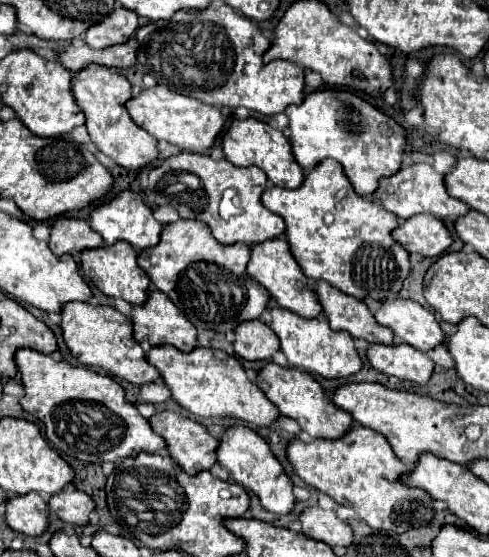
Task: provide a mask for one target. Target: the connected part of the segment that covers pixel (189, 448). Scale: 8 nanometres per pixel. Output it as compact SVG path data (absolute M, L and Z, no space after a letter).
M163 410L163 412L157 412L155 416L149 418L149 424L153 428L155 434L159 434L165 444L167 444L167 452L171 454L171 458L187 472L187 474L197 474L201 470L209 470L213 464L215 464L215 448L219 446L219 440L213 438L205 426L201 426L199 422L191 420L191 418L185 418L177 412L169 412L169 410Z

